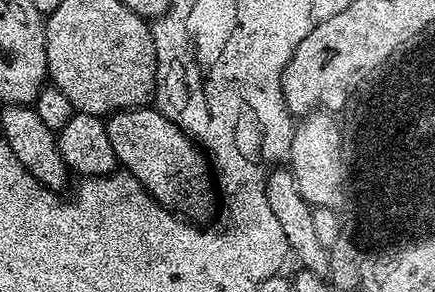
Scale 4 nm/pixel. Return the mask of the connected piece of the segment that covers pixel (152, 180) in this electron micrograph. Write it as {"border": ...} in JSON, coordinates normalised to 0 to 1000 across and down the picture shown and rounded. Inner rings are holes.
{"border":[[[331,363],[260,384],[241,421],[267,551],[366,699],[411,733],[483,719],[485,671],[476,654],[490,644],[490,603],[478,545],[462,524],[460,497],[372,397],[363,370]]]}

